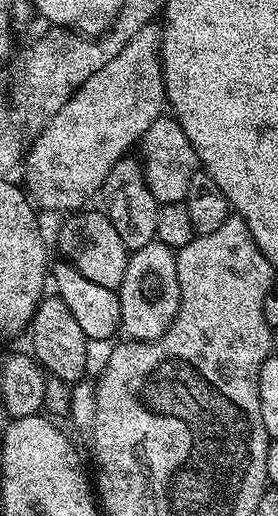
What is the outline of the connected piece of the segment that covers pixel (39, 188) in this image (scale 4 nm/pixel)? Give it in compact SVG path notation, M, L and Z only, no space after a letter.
M156 22L143 25L143 29L139 29L139 33L135 33L135 37L131 37L131 41L127 41L127 45L123 45L123 49L119 49L119 53L115 53L115 57L111 57L99 73L91 73L91 77L83 81L81 88L68 99L63 109L59 109L59 113L55 113L55 117L32 140L23 156L23 187L42 212L69 213L80 208L84 199L92 195L94 198L105 184L107 173L111 173L113 166L130 154L129 146L140 144L141 136L166 110L165 82L161 77L161 33L162 28Z

